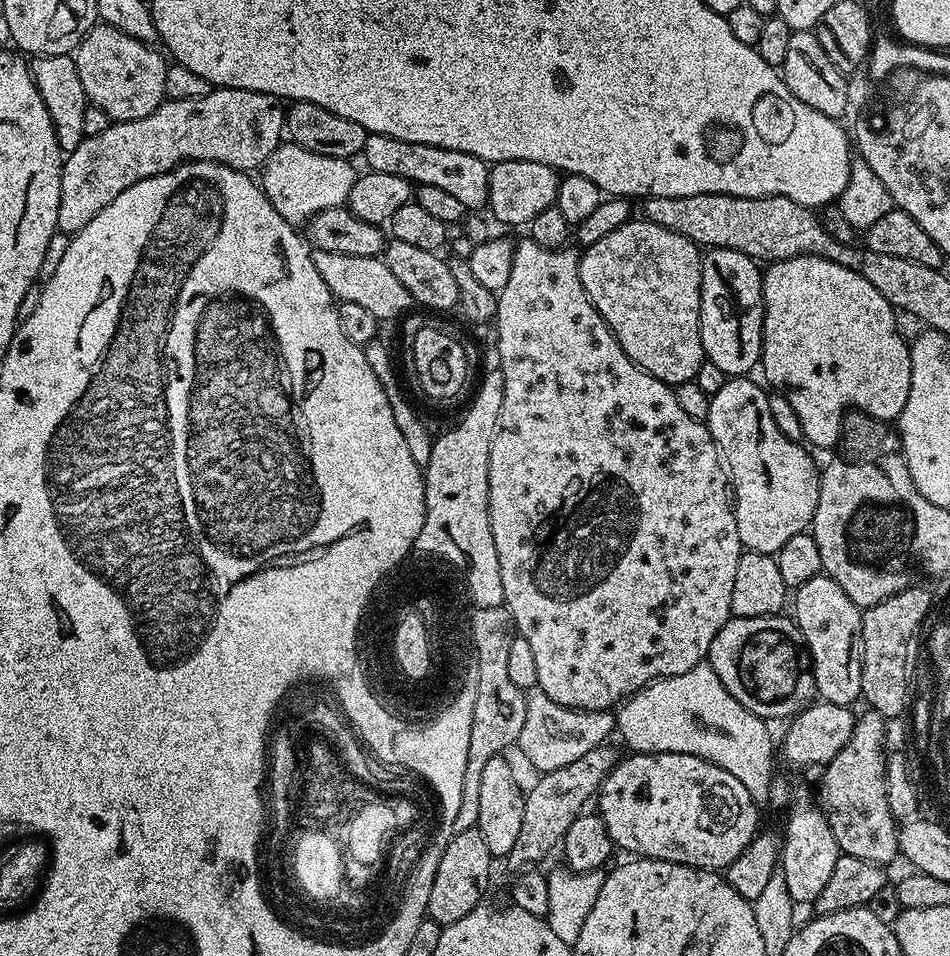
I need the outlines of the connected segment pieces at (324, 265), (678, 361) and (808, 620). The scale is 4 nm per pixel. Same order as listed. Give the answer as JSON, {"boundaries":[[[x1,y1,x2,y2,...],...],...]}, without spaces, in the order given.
{"boundaries":[[[313,251,312,261,318,274,322,274,322,282,326,282,337,301,355,302,357,306,363,306,376,316,377,321,392,320,395,316,403,317,413,307,414,301,406,286,402,286,402,282,398,282,398,278,390,274,383,259,375,256,354,258,350,254]],[[633,218,618,226,614,234,606,234,606,238,587,245,583,252,579,257,582,286,632,363,669,386,694,380,705,362,700,333,702,252,697,244,682,234,674,234,674,230,666,230,643,218]],[[827,574,810,578,810,582,795,589,794,600,795,596,794,619,812,658,816,696,825,704,855,705,862,690,862,609]]]}

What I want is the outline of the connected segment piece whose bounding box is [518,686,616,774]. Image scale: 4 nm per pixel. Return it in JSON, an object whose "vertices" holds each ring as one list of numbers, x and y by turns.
{"vertices":[[537,686,526,692,526,722,522,722,518,749,537,768,537,773,543,774,558,770,558,766,570,766,570,762,582,758,582,754,605,743,615,728,616,717,611,711,587,712,581,708,567,708,554,702,550,694]]}

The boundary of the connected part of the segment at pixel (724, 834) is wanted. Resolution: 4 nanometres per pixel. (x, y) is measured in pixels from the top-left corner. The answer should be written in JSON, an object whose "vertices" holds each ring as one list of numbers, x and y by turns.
{"vertices":[[673,752,628,754,628,757,625,760,623,757,617,763,616,769,604,779,604,784,598,793,599,800,600,808,598,807,598,815,606,822,606,830,610,834,613,845,617,849,625,848,626,851,632,852,628,854,639,853,641,857,649,860,665,860,666,862,674,862,675,864,685,864,691,868,724,870,727,869,729,864,734,863,738,858,738,854,742,854,742,850,746,850,748,843,758,834,758,827,756,828,758,805,750,798,750,790,746,790,746,786,742,786,742,782,738,782,738,778,734,778,734,774,726,774,726,770,722,770,718,766,714,766,710,762,698,758,694,754,674,754]]}

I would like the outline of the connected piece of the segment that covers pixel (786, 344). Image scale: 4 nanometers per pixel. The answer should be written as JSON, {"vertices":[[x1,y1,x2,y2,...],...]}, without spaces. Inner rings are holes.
{"vertices":[[821,256,778,260,769,263,762,275,764,348,760,351,759,367,764,368,767,387,784,396,794,414,798,414,804,440,813,449,835,449,840,443,844,417,849,410,859,410,885,422,899,418,906,398,910,398,910,344,907,339,904,341,896,325,897,313,892,304,878,294,876,287,866,282,862,274,854,274,854,270]]}

